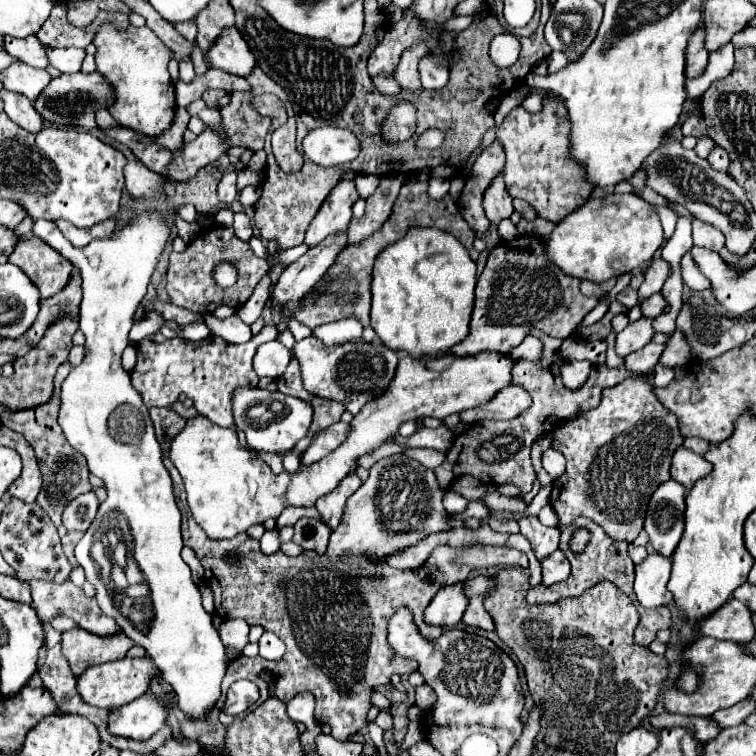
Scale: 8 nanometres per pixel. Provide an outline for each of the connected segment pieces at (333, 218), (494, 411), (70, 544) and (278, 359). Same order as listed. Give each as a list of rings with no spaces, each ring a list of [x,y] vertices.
[[[340,182],[334,192],[324,200],[322,208],[310,222],[306,230],[306,246],[314,248],[326,236],[336,232],[346,232],[352,218],[352,204],[358,200],[358,192],[354,182]]]
[[[522,386],[502,388],[490,402],[460,412],[462,424],[476,424],[482,420],[512,420],[530,406],[532,398]]]
[[[68,532],[66,536],[62,536],[62,548],[64,548],[64,552],[66,552],[66,556],[68,556],[68,562],[70,562],[72,566],[78,564],[76,558],[74,558],[74,546],[78,544],[78,540],[80,540],[82,536],[84,536],[82,532]]]
[[[278,340],[266,342],[258,348],[254,356],[254,370],[260,378],[268,376],[276,380],[278,376],[284,374],[290,360],[292,360],[292,352],[286,346],[282,346]]]

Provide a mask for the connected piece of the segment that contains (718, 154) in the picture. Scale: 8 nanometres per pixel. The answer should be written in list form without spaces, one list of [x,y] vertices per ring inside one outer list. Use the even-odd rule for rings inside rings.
[[[714,146],[714,148],[710,150],[710,154],[708,154],[706,160],[710,162],[710,166],[712,166],[714,170],[726,172],[726,168],[728,168],[728,152],[726,152],[724,148],[720,148],[720,146]]]

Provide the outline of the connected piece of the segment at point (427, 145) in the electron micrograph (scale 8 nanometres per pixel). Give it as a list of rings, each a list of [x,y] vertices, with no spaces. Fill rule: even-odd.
[[[428,128],[416,142],[416,146],[420,150],[428,149],[434,150],[434,148],[440,148],[444,142],[444,132],[438,130],[438,128]]]

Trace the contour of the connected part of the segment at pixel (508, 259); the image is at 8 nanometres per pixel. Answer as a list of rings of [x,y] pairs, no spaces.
[[[518,236],[510,242],[498,242],[488,256],[486,268],[476,284],[476,302],[470,320],[470,334],[448,352],[454,356],[472,356],[478,352],[510,354],[532,328],[554,338],[568,338],[598,304],[578,290],[578,280],[560,272],[544,256],[544,240],[538,236]]]

